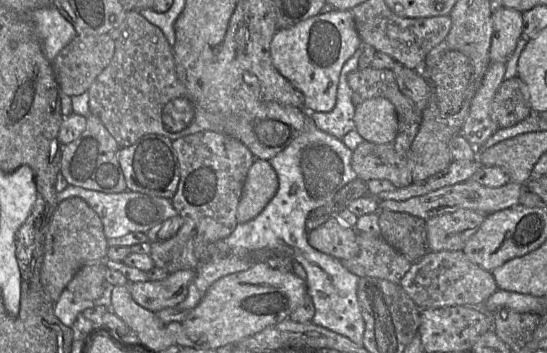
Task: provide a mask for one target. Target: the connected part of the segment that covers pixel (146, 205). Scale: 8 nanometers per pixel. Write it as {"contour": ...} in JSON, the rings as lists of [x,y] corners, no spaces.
{"contour":[[[68,185],[57,194],[58,202],[70,197],[83,199],[96,212],[102,222],[103,232],[107,239],[121,237],[132,232],[142,232],[149,236],[150,243],[152,240],[158,240],[154,237],[154,232],[158,226],[169,218],[178,215],[170,199],[130,190],[121,193],[104,193]]]}

